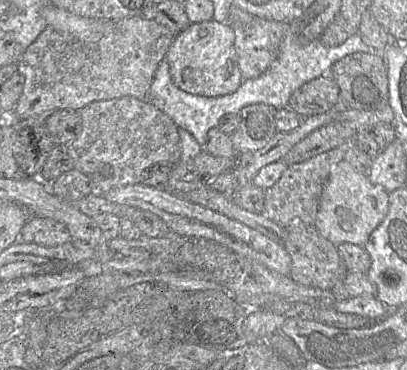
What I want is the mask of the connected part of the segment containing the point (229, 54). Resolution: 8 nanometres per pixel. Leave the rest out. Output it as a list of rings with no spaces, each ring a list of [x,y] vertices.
[[[213,19],[191,23],[176,34],[165,58],[173,83],[181,90],[205,97],[218,97],[235,92],[244,81],[234,48],[235,32],[228,23]]]

